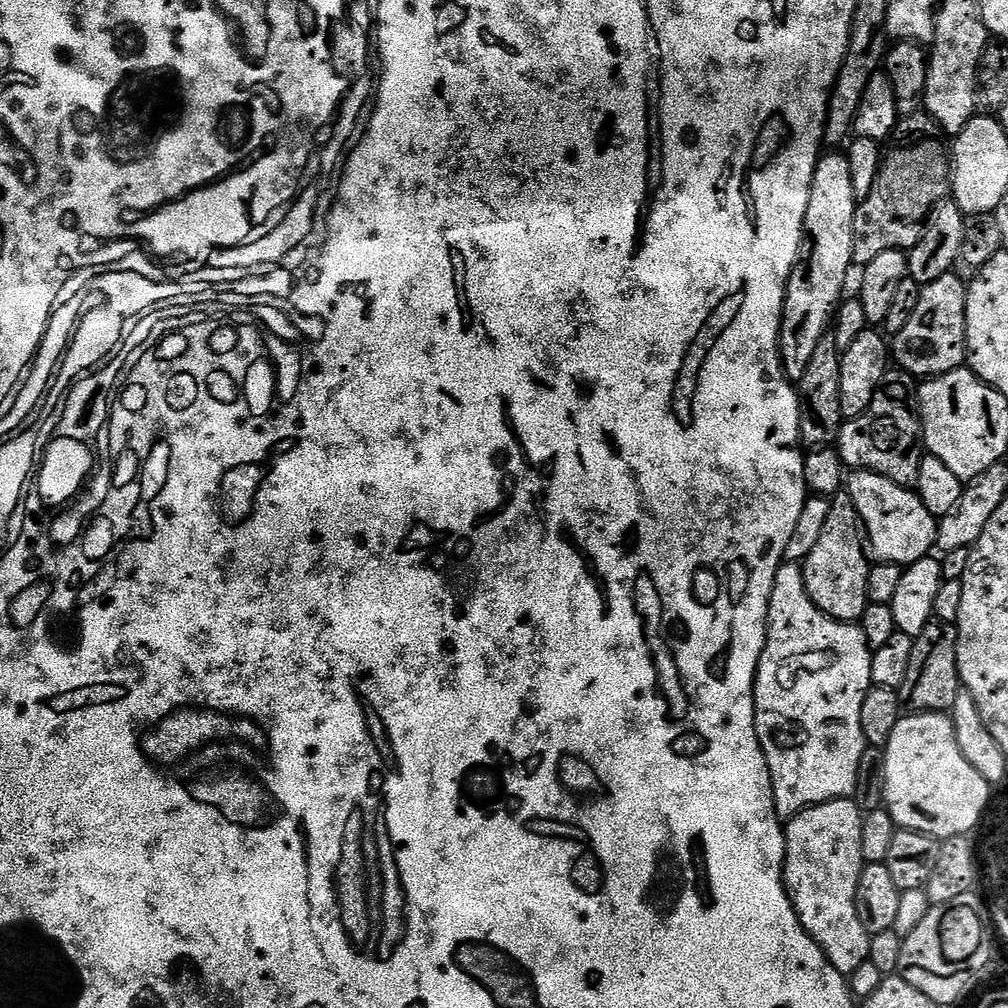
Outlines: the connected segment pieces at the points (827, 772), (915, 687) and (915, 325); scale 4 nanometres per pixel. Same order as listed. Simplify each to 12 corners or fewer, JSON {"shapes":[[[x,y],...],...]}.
{"shapes":[[[772,578],[756,733],[776,813],[856,791],[873,649]],[[930,619],[914,638],[909,713],[943,712],[962,690],[958,630]],[[968,284],[921,287],[890,356],[912,376],[963,368]]]}

